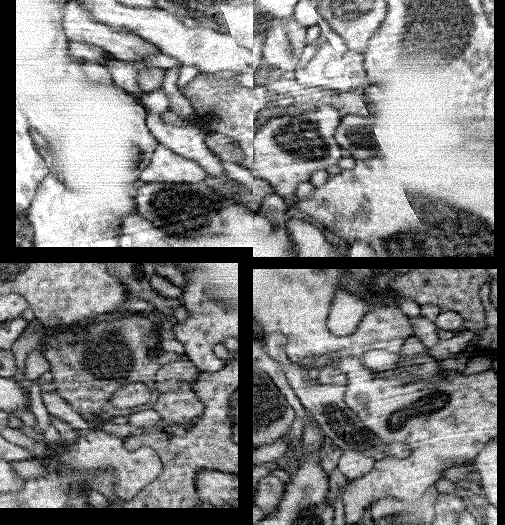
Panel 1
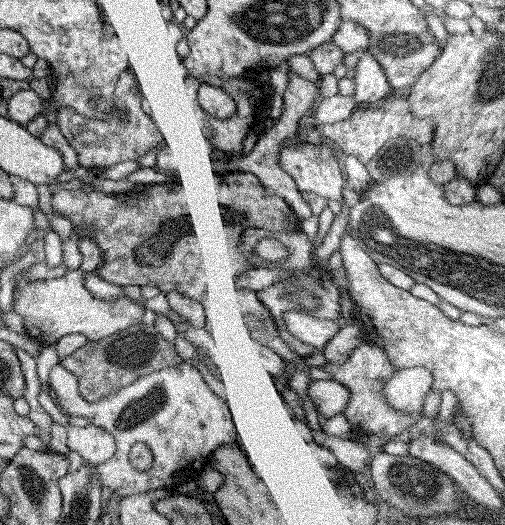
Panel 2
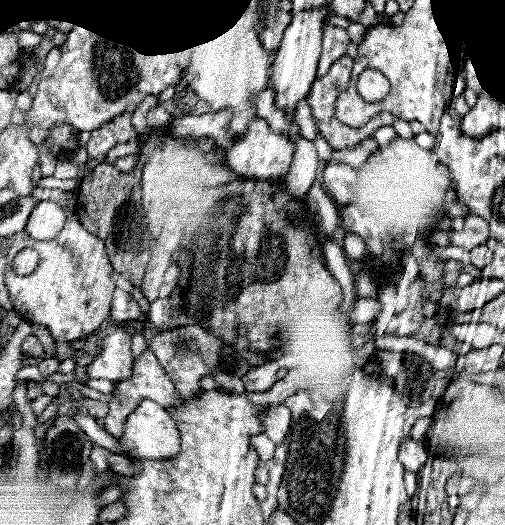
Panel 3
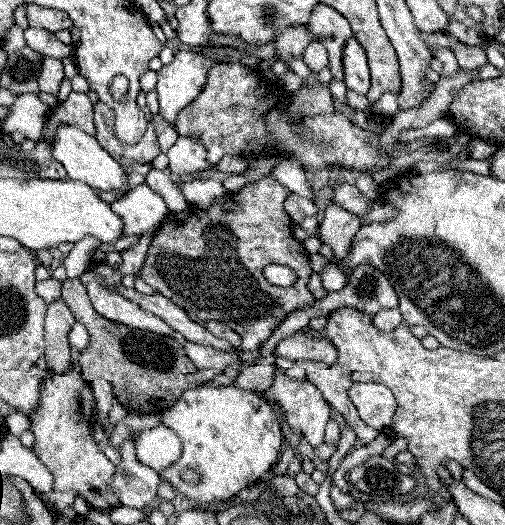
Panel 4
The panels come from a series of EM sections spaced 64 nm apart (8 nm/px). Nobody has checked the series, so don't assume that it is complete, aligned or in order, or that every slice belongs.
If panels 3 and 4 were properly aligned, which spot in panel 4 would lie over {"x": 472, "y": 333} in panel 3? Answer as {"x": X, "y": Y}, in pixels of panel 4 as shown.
{"x": 394, "y": 89}

